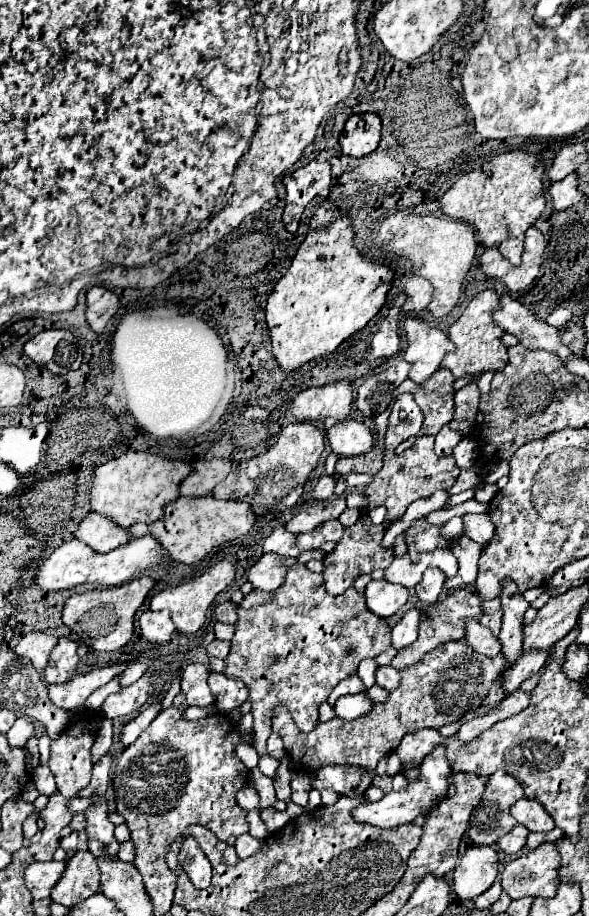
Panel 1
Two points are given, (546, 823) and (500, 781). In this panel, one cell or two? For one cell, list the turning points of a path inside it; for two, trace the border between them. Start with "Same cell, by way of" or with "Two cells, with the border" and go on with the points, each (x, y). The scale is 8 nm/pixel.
Two cells, with the border (518, 825), (518, 822), (512, 817), (511, 806), (525, 797)

